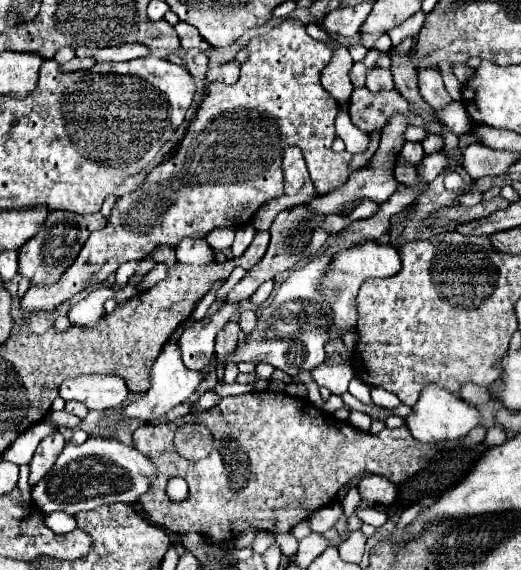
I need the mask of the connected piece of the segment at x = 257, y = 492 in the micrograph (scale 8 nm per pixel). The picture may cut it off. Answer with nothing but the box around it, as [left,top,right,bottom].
[134,390,432,542]

